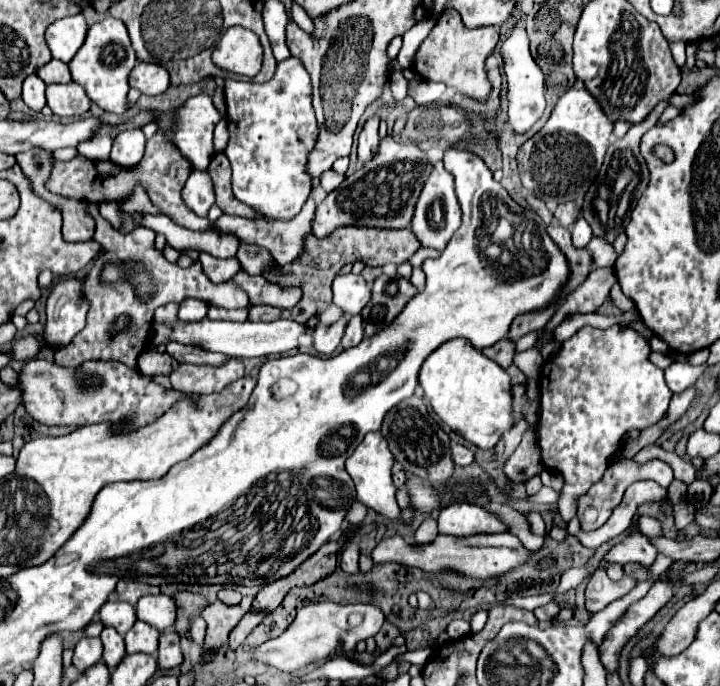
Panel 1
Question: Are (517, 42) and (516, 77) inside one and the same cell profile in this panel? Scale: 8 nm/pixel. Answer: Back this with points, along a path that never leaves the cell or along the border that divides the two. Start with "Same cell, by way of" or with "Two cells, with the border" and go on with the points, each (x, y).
Same cell, by way of (519, 60)

